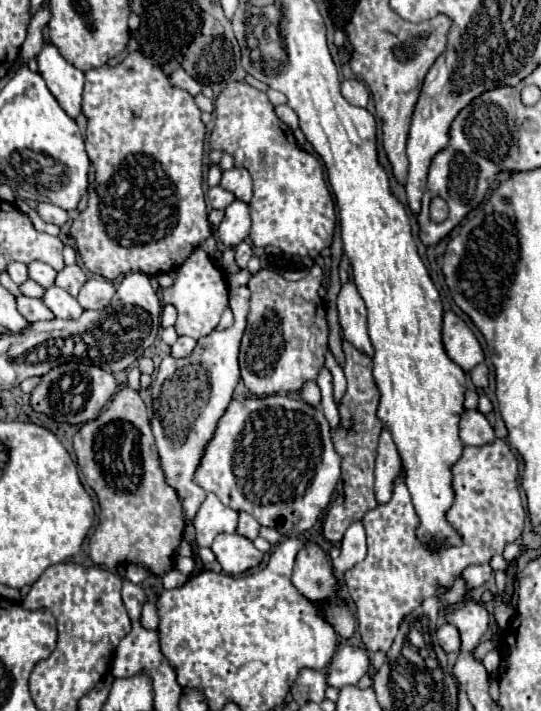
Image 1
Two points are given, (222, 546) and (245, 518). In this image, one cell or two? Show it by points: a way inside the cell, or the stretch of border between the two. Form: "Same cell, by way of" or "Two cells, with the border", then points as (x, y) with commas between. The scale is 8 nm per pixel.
Two cells, with the border (236, 533), (240, 534), (240, 536), (245, 536), (246, 538), (248, 538), (248, 540), (252, 541)

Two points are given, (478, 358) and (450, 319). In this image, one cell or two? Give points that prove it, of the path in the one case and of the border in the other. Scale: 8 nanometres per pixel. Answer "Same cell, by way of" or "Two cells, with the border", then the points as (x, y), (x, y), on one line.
Same cell, by way of (474, 356), (470, 341), (448, 330)

